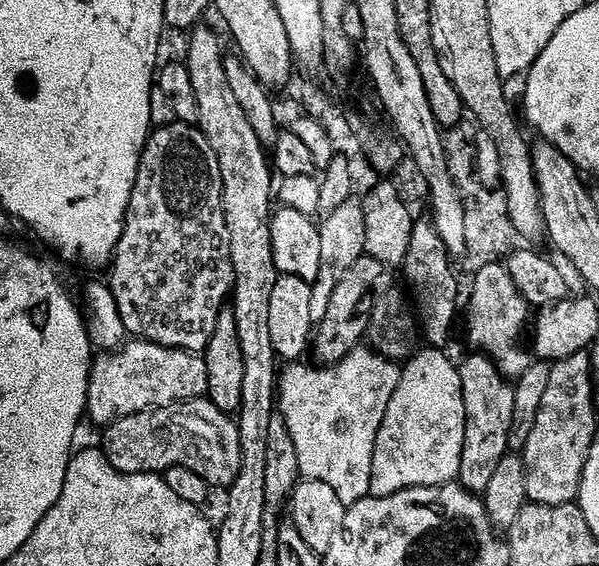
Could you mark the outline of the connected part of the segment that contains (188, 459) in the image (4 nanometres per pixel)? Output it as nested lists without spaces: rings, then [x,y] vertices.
[[[192,398],[191,401],[176,402],[173,405],[153,407],[150,410],[123,417],[106,427],[103,452],[121,474],[148,474],[166,472],[176,466],[185,466],[203,478],[210,488],[228,488],[239,476],[242,464],[242,445],[239,443],[239,430],[236,421],[208,398]]]

